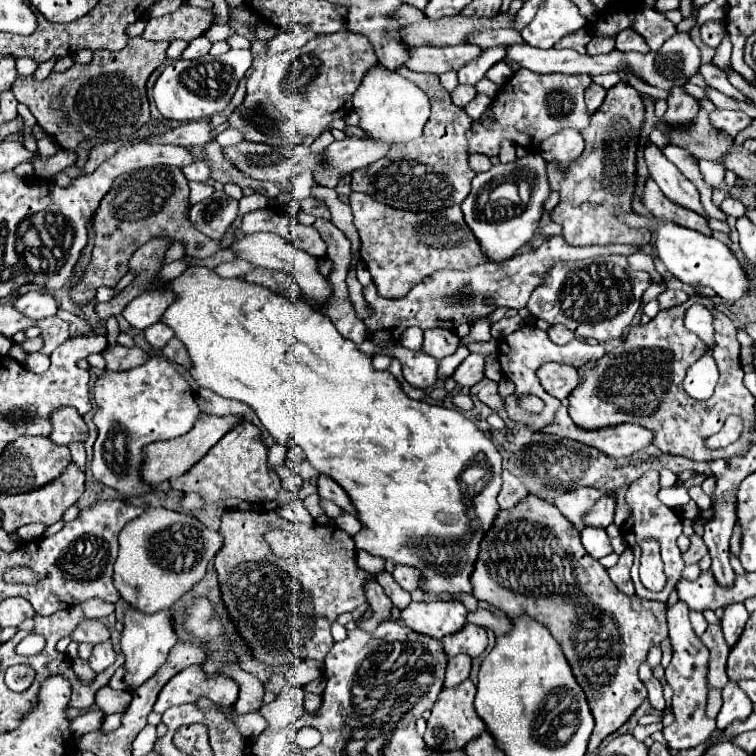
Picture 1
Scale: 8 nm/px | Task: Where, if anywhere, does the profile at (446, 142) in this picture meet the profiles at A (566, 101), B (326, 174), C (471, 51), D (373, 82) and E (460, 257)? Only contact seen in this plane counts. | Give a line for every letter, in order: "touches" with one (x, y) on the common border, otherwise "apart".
A: touches (469, 147)
B: touches (371, 162)
C: touches (420, 71)
D: touches (429, 103)
E: touches (399, 208)

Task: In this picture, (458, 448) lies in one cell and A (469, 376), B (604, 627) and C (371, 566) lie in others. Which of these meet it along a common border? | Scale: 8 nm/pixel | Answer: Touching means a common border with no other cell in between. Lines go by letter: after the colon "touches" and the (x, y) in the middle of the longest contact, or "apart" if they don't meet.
A: apart
B: touches (479, 550)
C: touches (370, 553)

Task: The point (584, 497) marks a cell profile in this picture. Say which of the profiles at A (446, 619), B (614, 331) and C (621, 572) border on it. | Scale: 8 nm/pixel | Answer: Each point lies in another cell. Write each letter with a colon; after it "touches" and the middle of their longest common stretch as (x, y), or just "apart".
A: apart
B: apart
C: apart

